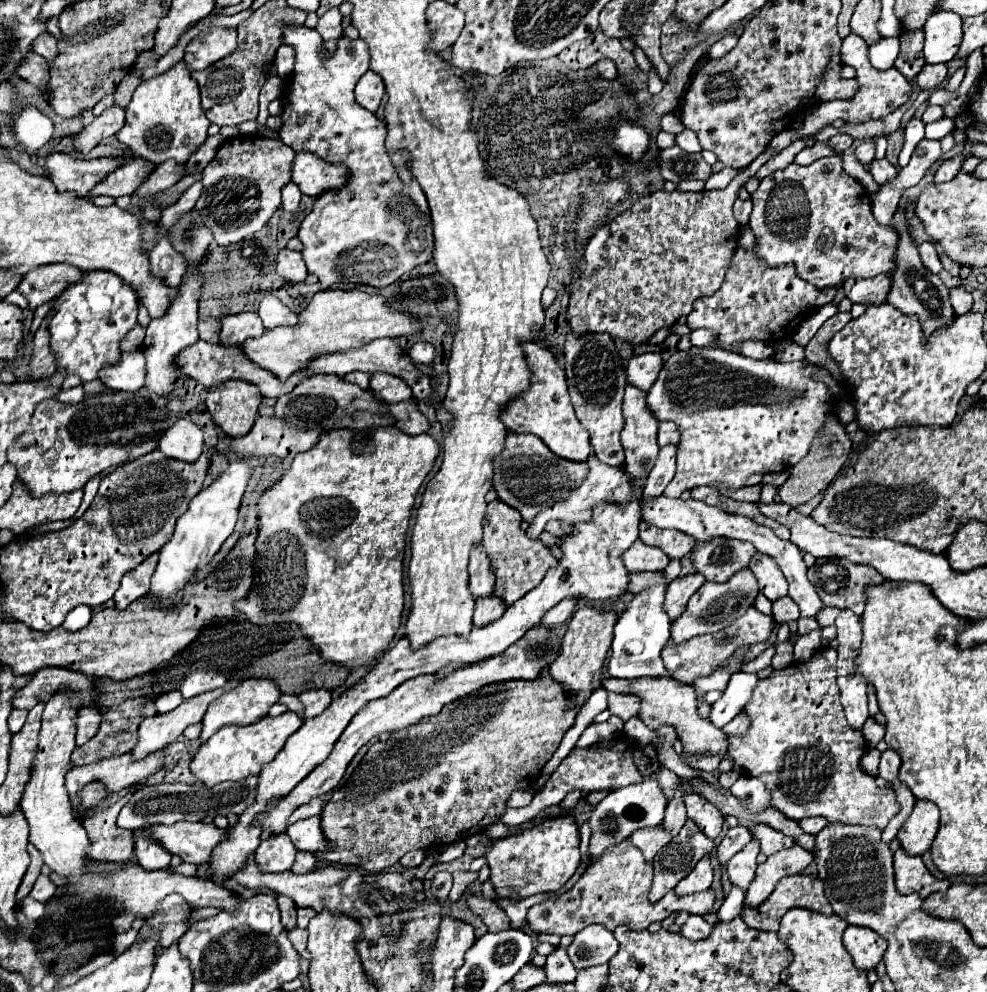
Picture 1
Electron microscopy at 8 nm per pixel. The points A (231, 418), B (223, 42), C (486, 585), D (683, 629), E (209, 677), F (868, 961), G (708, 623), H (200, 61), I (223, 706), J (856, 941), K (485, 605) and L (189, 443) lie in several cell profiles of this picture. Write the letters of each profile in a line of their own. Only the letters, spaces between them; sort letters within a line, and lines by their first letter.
A
B H
C
D G
E
F J
I
K
L

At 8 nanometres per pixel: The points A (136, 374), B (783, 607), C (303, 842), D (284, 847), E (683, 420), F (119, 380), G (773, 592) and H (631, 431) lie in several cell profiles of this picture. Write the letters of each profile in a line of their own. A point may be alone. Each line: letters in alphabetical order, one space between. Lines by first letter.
A F
B
C
D
E
G
H

